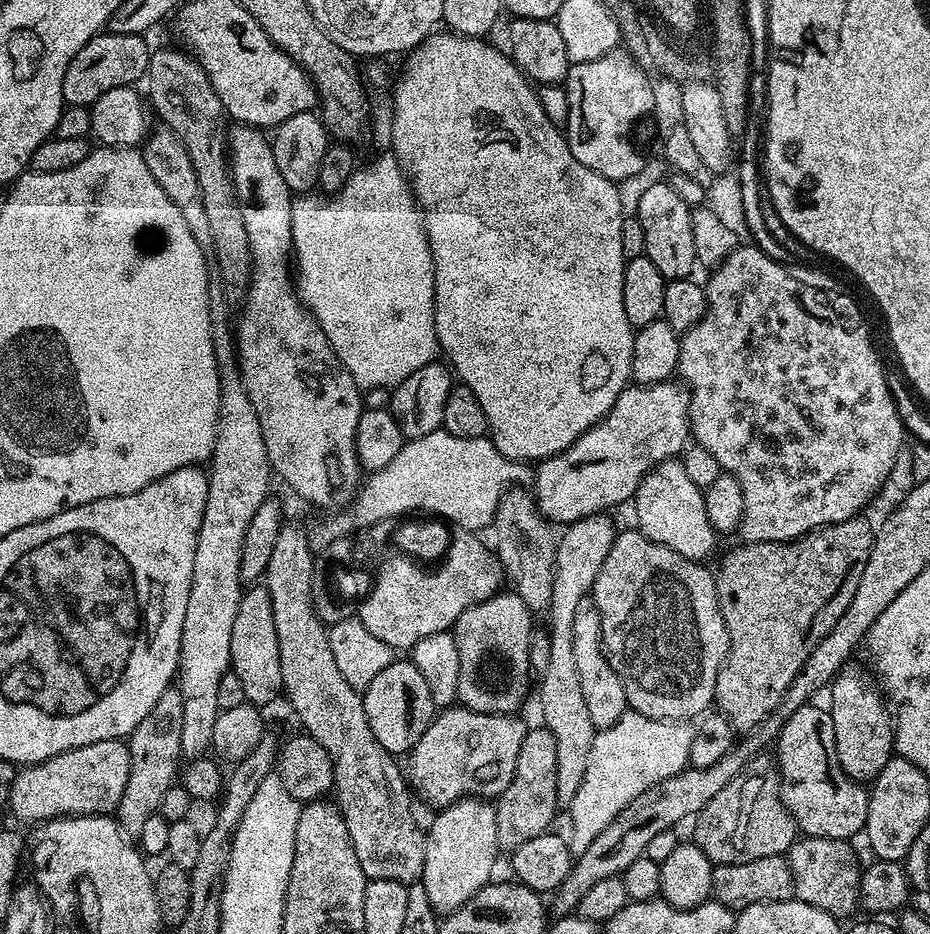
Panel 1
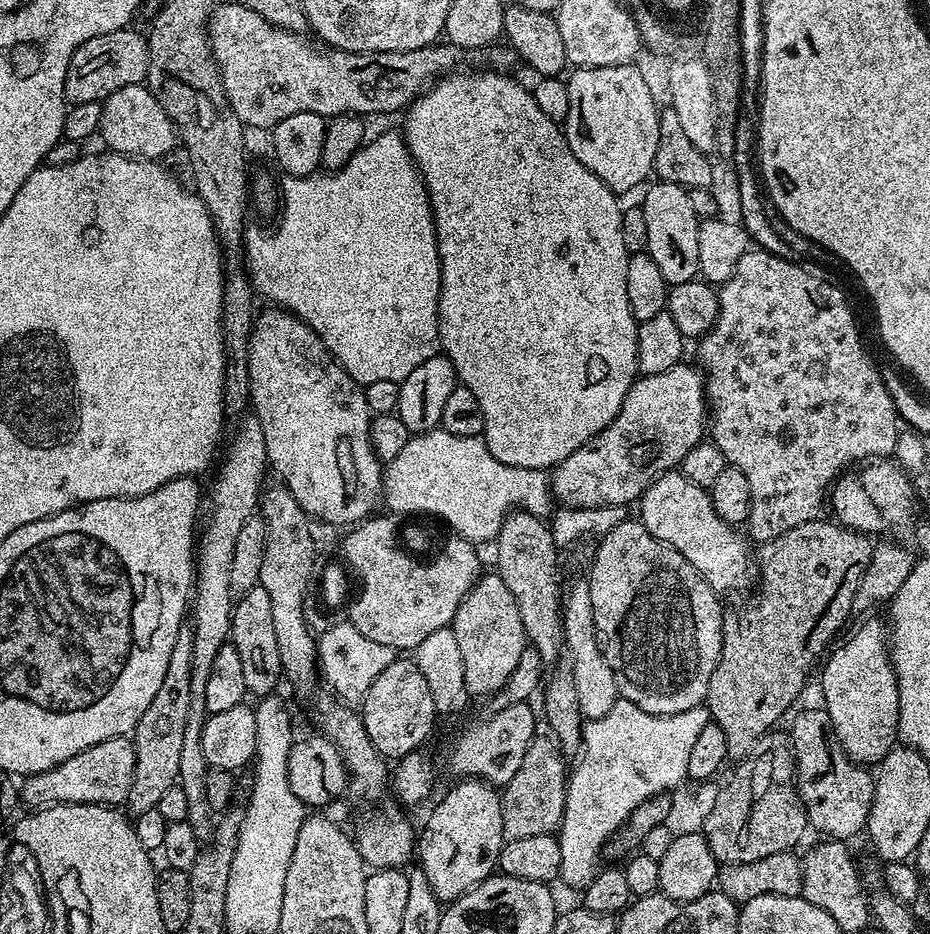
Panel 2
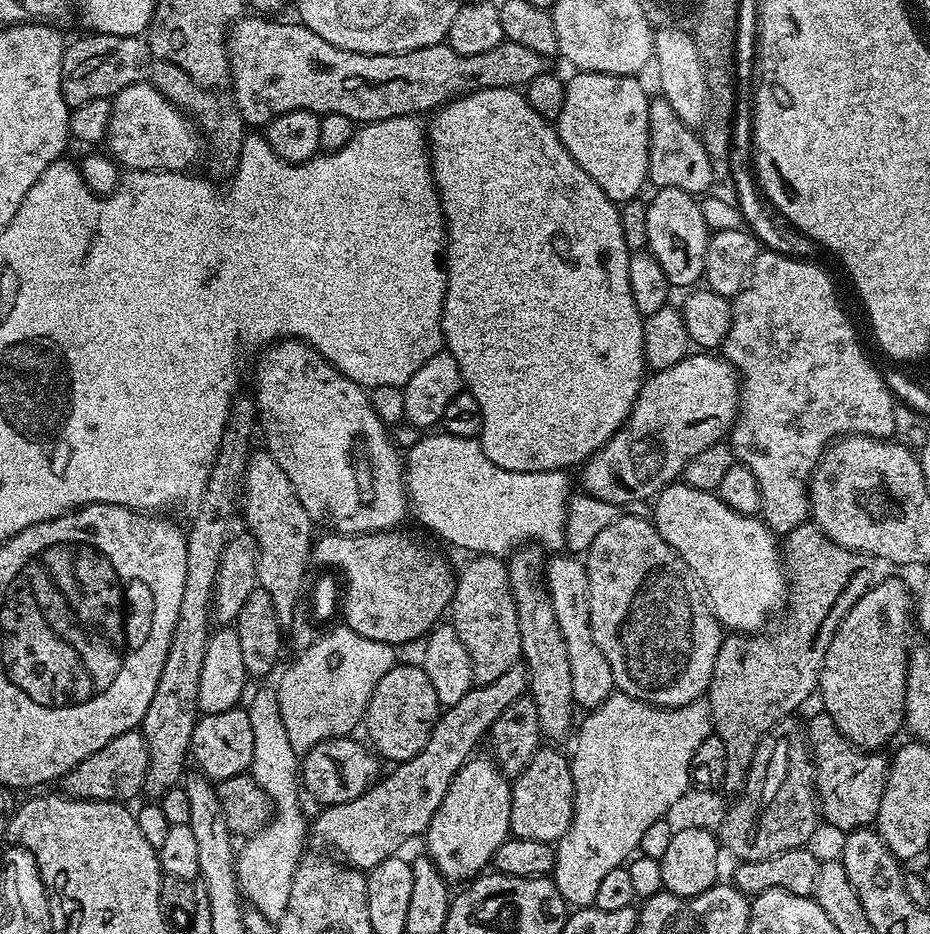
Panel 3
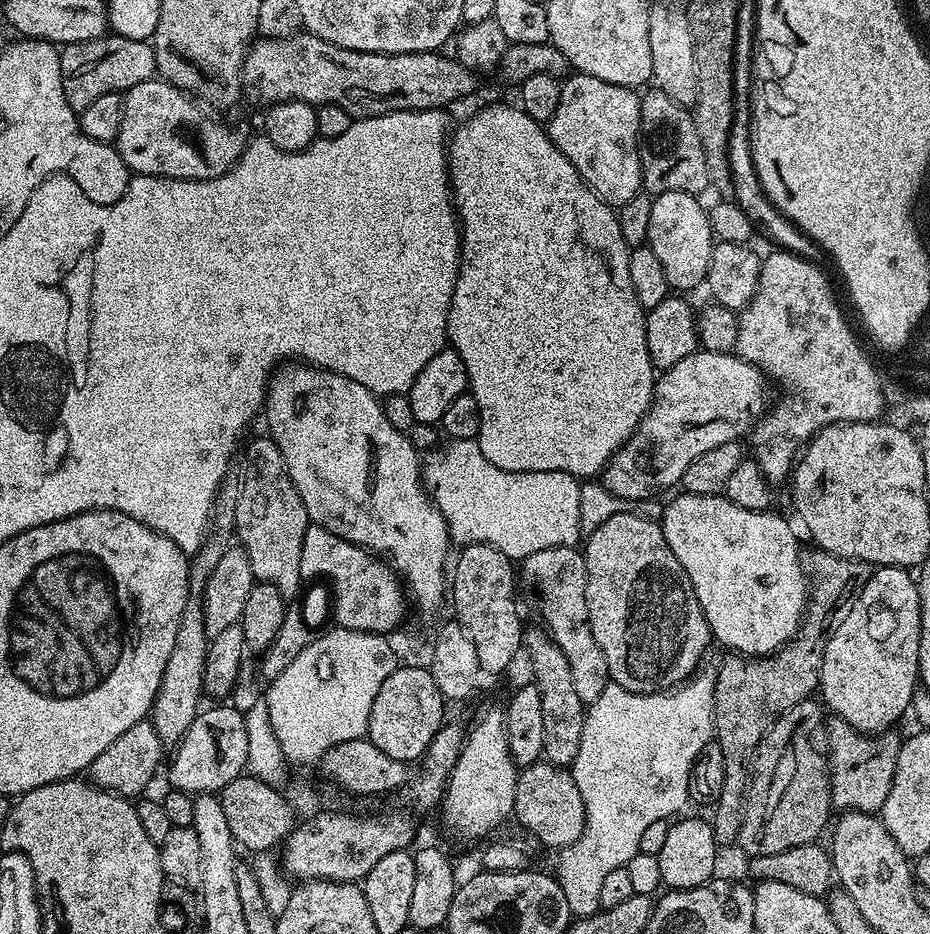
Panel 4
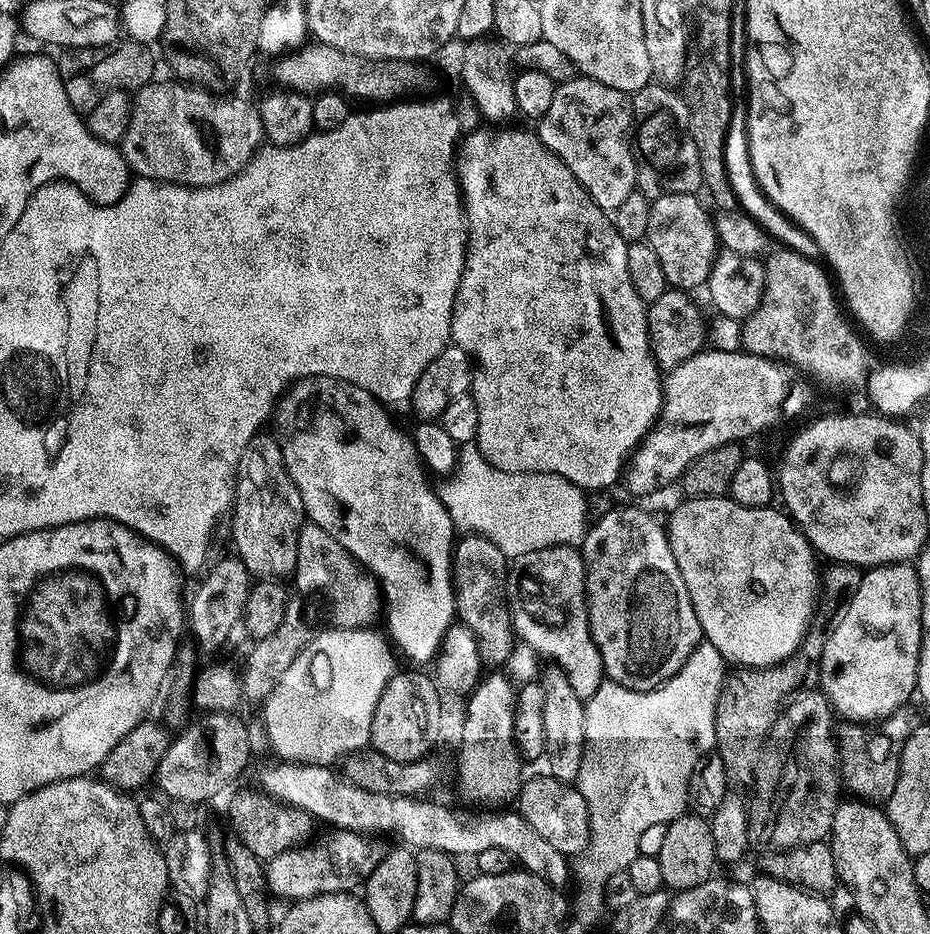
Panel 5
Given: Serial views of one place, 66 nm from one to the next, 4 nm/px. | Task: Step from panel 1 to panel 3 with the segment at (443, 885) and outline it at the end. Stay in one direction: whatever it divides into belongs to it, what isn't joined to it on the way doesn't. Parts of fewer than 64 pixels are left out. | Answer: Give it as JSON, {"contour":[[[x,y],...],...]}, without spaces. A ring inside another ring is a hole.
{"contour":[[[469,758],[454,774],[442,806],[430,818],[426,833],[426,855],[436,863],[436,868],[449,882],[468,882],[481,875],[492,864],[494,854],[502,842],[509,839],[510,802],[512,785],[491,759]]]}

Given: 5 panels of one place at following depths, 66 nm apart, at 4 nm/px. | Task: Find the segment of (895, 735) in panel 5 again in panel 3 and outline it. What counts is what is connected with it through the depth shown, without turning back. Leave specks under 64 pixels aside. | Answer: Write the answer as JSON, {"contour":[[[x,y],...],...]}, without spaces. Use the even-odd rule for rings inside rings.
{"contour":[[[819,714],[806,724],[806,739],[810,745],[812,762],[816,769],[818,812],[828,819],[832,828],[841,828],[847,834],[854,828],[869,827],[882,806],[882,790],[888,777],[889,757],[879,751],[861,750],[851,744],[834,726],[827,714]]]}

